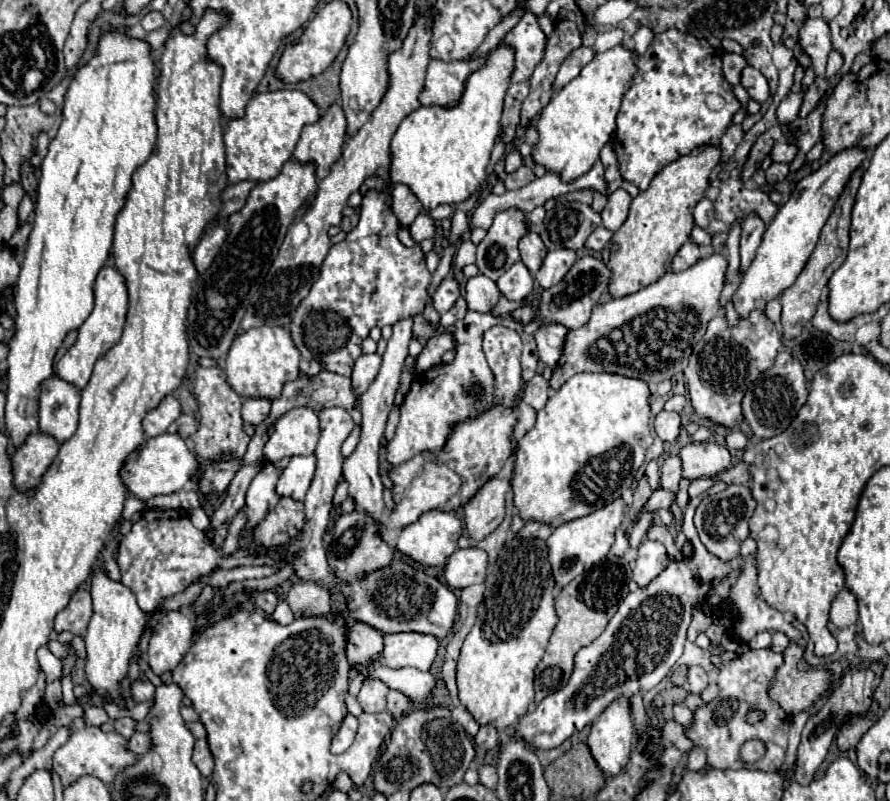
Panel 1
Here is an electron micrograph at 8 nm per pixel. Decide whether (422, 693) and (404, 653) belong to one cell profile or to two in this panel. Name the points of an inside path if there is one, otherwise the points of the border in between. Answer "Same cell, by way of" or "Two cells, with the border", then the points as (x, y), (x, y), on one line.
Two cells, with the border (383, 665), (392, 668), (414, 667), (415, 669), (419, 669), (419, 671), (429, 672)

